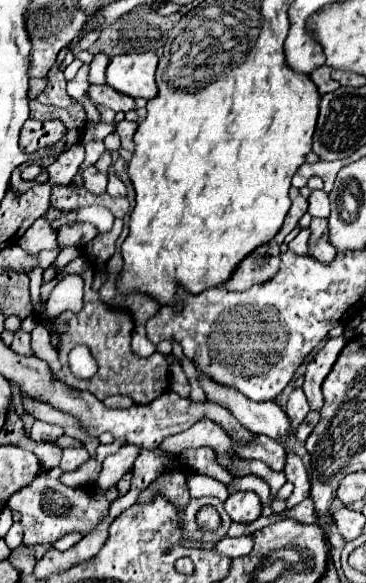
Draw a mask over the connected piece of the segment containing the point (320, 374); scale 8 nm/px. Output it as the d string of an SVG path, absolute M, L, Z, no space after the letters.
M346 334L328 338L328 342L318 350L318 354L307 365L302 389L308 396L310 410L316 410L316 412L322 410L322 384L332 370L334 360L340 356L344 344L348 344L348 342L350 342L350 338Z

